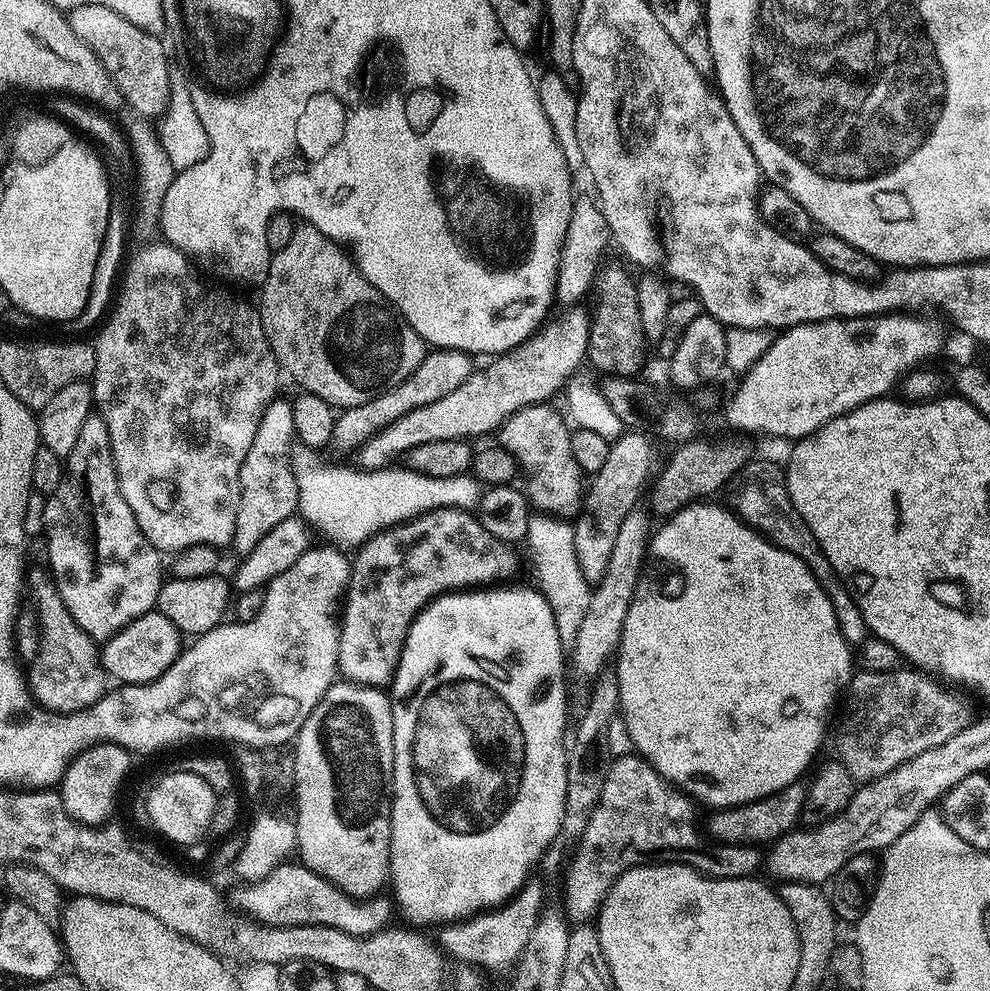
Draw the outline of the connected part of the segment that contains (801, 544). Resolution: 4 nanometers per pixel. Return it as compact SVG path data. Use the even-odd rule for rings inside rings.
M758 460L749 463L746 468L748 492L744 492L740 496L740 508L738 507L740 519L746 521L751 528L756 529L760 535L767 536L779 548L802 558L802 562L806 562L806 566L810 566L810 570L826 590L830 602L836 607L840 633L847 638L849 645L862 645L870 636L866 622L862 618L862 610L858 610L850 590L840 581L840 575L834 570L834 566L830 566L830 558L826 558L822 546L818 546L818 538L814 538L814 534L810 530L810 526L806 526L802 514L798 514L794 510L794 502L788 493L785 469L781 465L779 468L778 465L771 464L768 460Z

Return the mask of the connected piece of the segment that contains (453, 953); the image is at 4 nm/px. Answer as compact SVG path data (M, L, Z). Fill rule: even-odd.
M529 882L499 908L478 912L469 919L441 927L438 943L449 957L473 965L485 973L511 969L522 950L526 950L526 942L530 942L530 934L534 934L534 926L545 907L543 886Z

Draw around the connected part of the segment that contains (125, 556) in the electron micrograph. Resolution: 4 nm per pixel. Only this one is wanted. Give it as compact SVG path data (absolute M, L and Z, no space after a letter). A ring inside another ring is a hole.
M98 414L88 416L86 422L82 424L82 431L78 434L78 442L74 442L74 450L70 450L70 454L66 457L64 481L58 486L58 490L54 490L54 494L46 499L42 536L44 540L48 539L48 561L46 564L50 569L52 581L56 583L58 594L62 594L62 602L66 602L66 610L70 610L70 618L74 618L74 622L78 622L78 626L82 626L82 630L86 630L86 634L93 640L97 642L106 641L115 632L122 630L130 622L134 622L134 618L142 618L142 614L155 609L160 586L166 576L166 572L164 573L160 569L162 554L148 541L146 534L142 534L142 530L134 518L134 510L130 510L130 506L126 506L126 498L122 498L122 490L118 486L118 474L114 466L114 454L110 446L110 434L106 430L106 422Z

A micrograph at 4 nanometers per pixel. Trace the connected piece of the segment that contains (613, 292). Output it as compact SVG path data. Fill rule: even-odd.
M616 264L610 265L609 268L601 267L594 285L595 291L600 291L600 309L594 312L594 319L591 321L586 360L598 371L609 372L612 376L634 375L644 360L646 347L638 310L636 280L628 277L629 269L624 268L619 268Z

